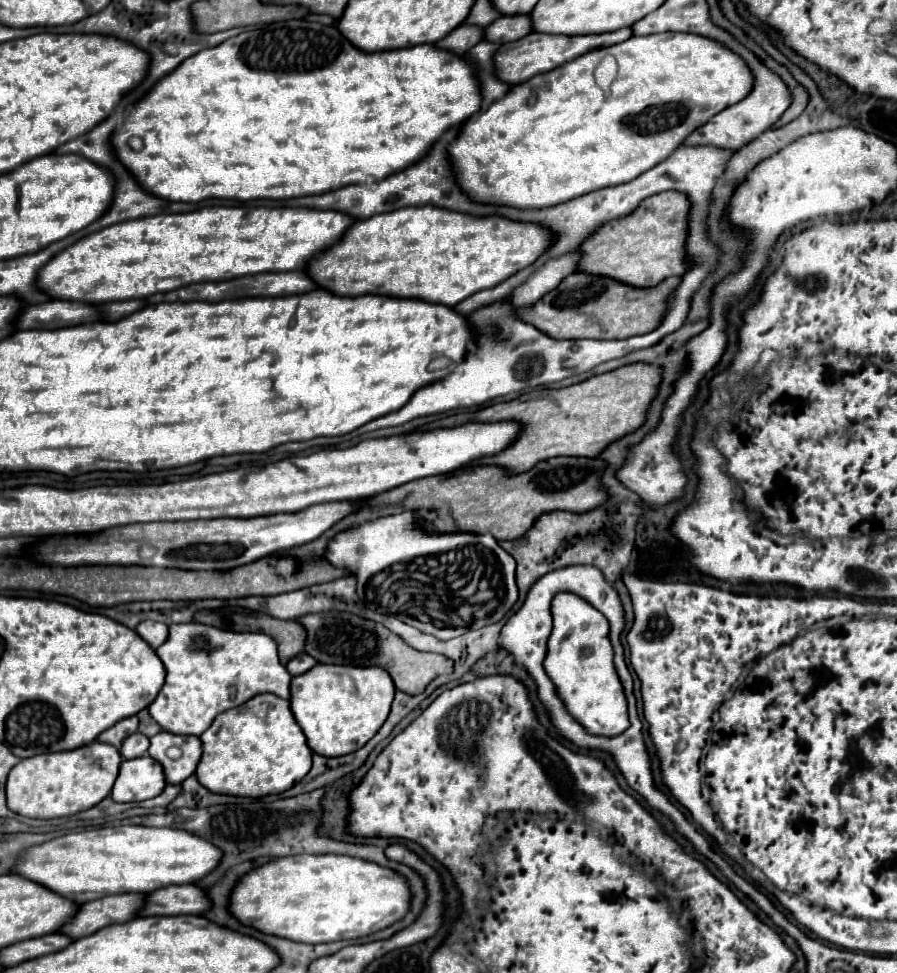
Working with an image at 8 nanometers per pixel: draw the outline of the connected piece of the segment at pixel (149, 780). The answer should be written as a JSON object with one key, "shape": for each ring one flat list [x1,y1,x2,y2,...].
{"shape":[[150,755,122,761,120,775,112,789,112,799,118,803,146,801,162,793,166,787,162,765]]}

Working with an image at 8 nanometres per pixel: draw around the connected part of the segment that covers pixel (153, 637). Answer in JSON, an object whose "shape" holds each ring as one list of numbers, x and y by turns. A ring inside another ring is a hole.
{"shape":[[142,621,136,627,136,633,154,649,158,649,166,639,168,639,168,625,166,623,156,623,156,621]]}

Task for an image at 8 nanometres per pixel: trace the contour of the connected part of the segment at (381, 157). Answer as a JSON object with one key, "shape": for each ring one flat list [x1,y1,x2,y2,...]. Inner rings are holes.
{"shape":[[284,21,284,23,272,23,264,29,252,29,244,31,236,37,230,37,228,41,208,47,200,51,198,55,192,55,184,59,184,63,178,65,176,71,168,73,168,77,160,79,138,103,130,105,128,113,124,115,124,121,116,127,116,133,112,133,112,151,116,153,118,161,136,177,138,185,146,189,146,193,152,193,154,197,166,199,166,201,180,201,180,203,198,203,204,199,236,199,236,201,252,201,252,199,292,199,292,197,304,197,304,195,318,195,326,191,340,189,344,185,352,183,372,183,380,181,382,177,388,177,418,159,422,159,428,153,428,147,442,137,442,133,452,127,460,125,472,115,480,111,480,87,476,73,472,65,462,57,448,53,444,49,438,49,434,45,416,45,408,49,394,49,394,51,380,51,380,53,364,53,348,43,348,39,336,29,326,27,320,23,308,23,308,21],[134,137,140,137,142,149,134,149,130,141]]}

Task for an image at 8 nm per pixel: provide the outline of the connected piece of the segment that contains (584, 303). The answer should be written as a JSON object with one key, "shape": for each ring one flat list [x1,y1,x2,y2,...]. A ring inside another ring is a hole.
{"shape":[[574,273,538,299,530,307,522,307,516,315,554,339,628,339,656,329,666,309,668,293,680,283,680,277,668,277,656,287,636,289,606,277,588,277]]}

